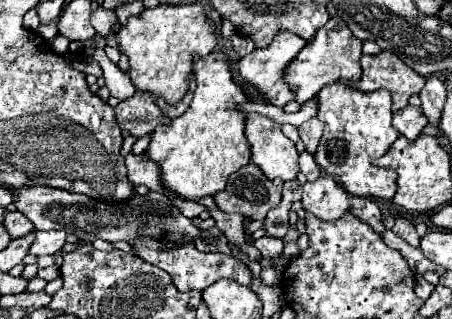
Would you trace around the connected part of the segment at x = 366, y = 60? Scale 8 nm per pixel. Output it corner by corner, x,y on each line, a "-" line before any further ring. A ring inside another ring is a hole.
381,50
375,56
361,56
363,74
359,80
341,80
343,84
357,90
379,90
385,88
393,96
393,112
401,110
413,94
419,94
425,80
409,68
397,54

